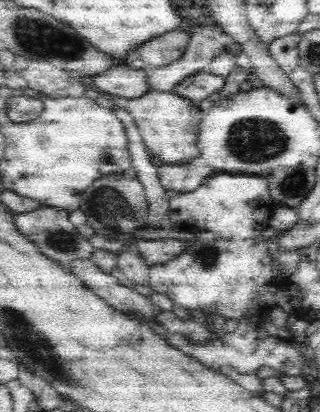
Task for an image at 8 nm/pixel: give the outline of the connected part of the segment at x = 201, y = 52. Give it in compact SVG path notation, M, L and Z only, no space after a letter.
M216 26L214 30L208 30L208 28L194 30L188 46L184 50L184 56L180 56L180 60L168 64L168 66L154 66L154 68L146 66L144 68L144 76L146 76L150 92L172 94L174 86L178 82L182 82L184 78L204 72L210 66L214 66L212 60L222 50L242 54L242 50L236 46L236 42L232 42L232 38L228 38L220 26Z

